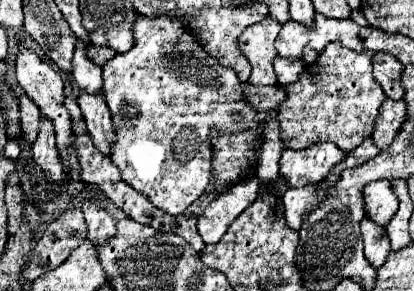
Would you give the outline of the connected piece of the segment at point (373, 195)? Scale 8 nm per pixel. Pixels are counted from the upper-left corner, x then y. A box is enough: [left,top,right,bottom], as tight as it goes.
[364,181,398,227]

